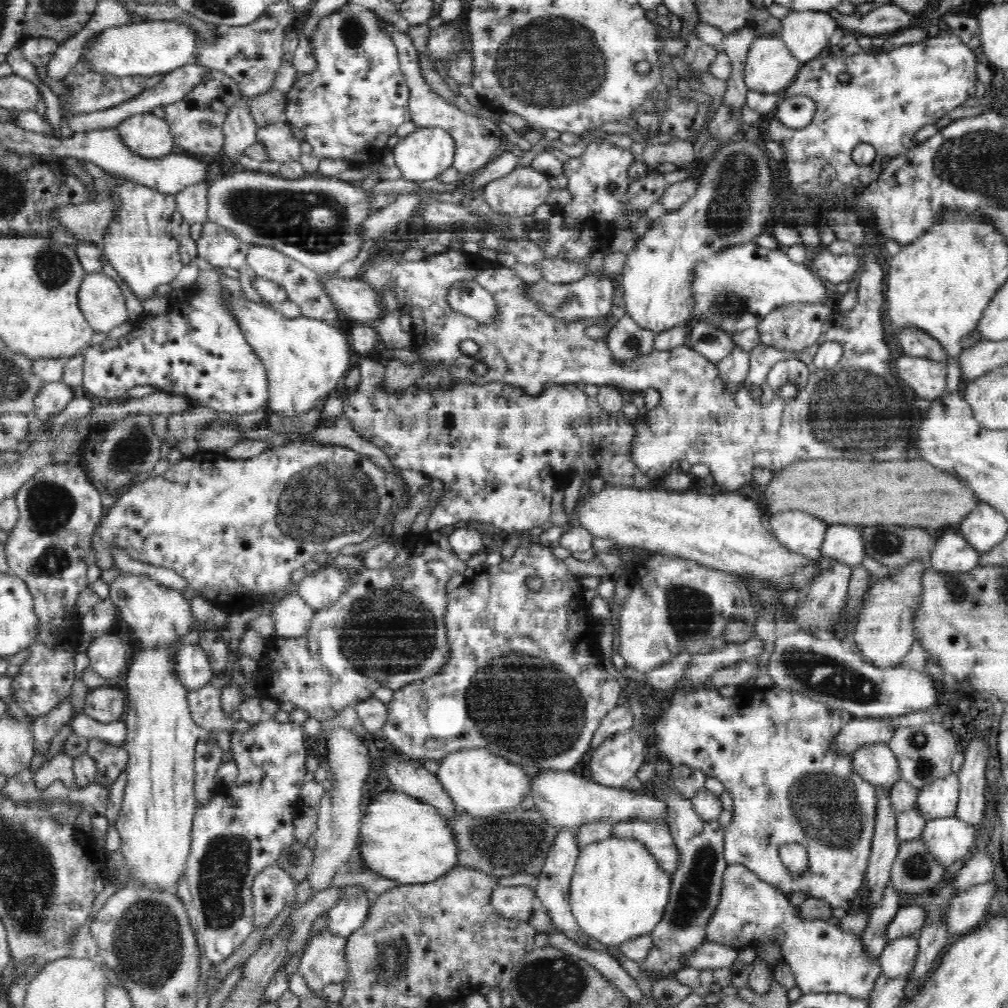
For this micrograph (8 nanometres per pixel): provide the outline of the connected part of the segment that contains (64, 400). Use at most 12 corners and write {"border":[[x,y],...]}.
{"border":[[64,381],[46,383],[35,400],[39,418],[62,411],[81,391]]}

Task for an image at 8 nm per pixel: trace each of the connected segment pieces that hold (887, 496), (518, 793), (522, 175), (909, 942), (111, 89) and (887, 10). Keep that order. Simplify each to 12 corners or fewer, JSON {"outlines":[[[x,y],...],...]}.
{"outlines":[[[922,460],[773,474],[770,512],[959,529],[982,500]],[[486,749],[458,751],[436,775],[473,817],[521,810],[524,768]],[[517,167],[482,190],[492,212],[528,216],[546,202],[548,178]],[[919,935],[892,938],[880,954],[883,976],[913,972]],[[79,61],[65,76],[73,84],[64,114],[118,108],[161,78],[112,79]],[[890,4],[863,17],[836,9],[838,28],[869,36],[908,30],[921,17]]]}

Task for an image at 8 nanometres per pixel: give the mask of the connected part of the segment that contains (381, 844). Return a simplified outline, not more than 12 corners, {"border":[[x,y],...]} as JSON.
{"border":[[398,790],[367,806],[358,842],[400,885],[460,867],[435,806]]}

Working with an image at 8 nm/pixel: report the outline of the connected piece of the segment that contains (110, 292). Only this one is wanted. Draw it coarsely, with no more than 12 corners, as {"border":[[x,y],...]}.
{"border":[[86,275],[81,311],[96,334],[130,322],[120,286]]}

